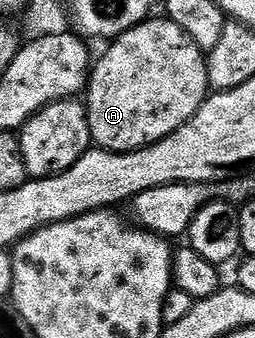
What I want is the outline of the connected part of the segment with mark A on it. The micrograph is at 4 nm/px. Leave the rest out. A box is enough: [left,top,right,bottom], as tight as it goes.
[85,16,209,153]

